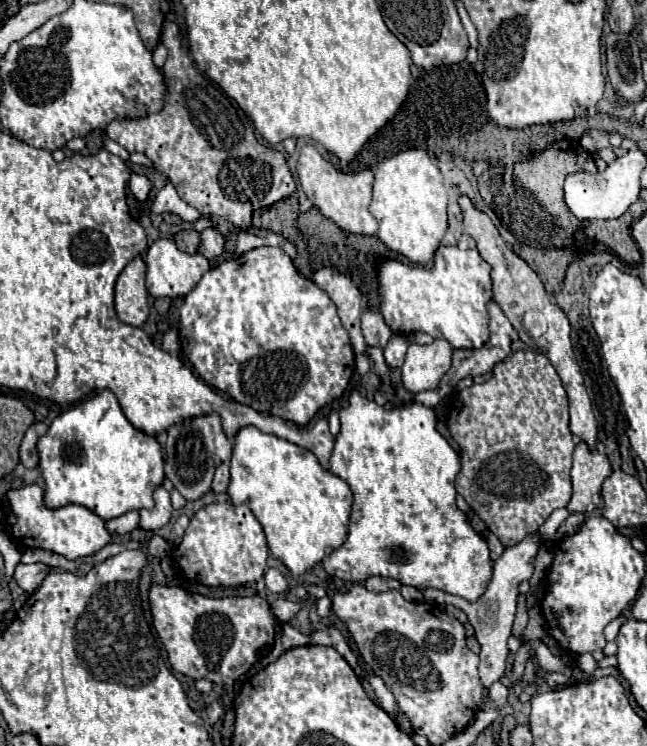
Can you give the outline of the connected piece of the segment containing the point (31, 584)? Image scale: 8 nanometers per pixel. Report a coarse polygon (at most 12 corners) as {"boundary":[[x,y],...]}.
{"boundary":[[17,563],[13,581],[33,593],[51,569],[43,563]]}

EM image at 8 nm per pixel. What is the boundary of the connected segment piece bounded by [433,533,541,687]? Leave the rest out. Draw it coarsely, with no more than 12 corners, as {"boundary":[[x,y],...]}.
{"boundary":[[539,535],[495,561],[475,603],[433,593],[467,615],[481,645],[485,687],[505,673],[517,587],[533,575]]}

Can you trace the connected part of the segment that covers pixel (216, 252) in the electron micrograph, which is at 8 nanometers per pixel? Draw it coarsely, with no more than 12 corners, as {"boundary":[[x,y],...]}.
{"boundary":[[205,229],[197,253],[211,261],[224,252],[225,239]]}

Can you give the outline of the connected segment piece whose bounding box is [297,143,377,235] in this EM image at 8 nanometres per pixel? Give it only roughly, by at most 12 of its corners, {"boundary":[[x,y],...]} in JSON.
{"boundary":[[307,143],[297,177],[339,229],[375,235],[373,173],[341,173]]}

